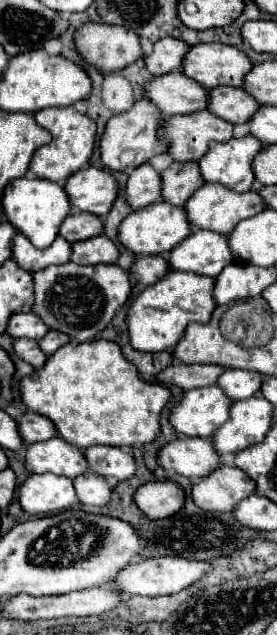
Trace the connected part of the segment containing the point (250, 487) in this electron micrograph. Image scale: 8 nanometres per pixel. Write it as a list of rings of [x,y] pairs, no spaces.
[[[218,466],[216,470],[212,470],[208,476],[204,476],[200,482],[192,486],[192,500],[198,508],[206,512],[230,512],[230,508],[234,508],[238,500],[244,500],[252,492],[254,492],[254,480],[250,480],[250,476],[246,476],[240,468]]]

